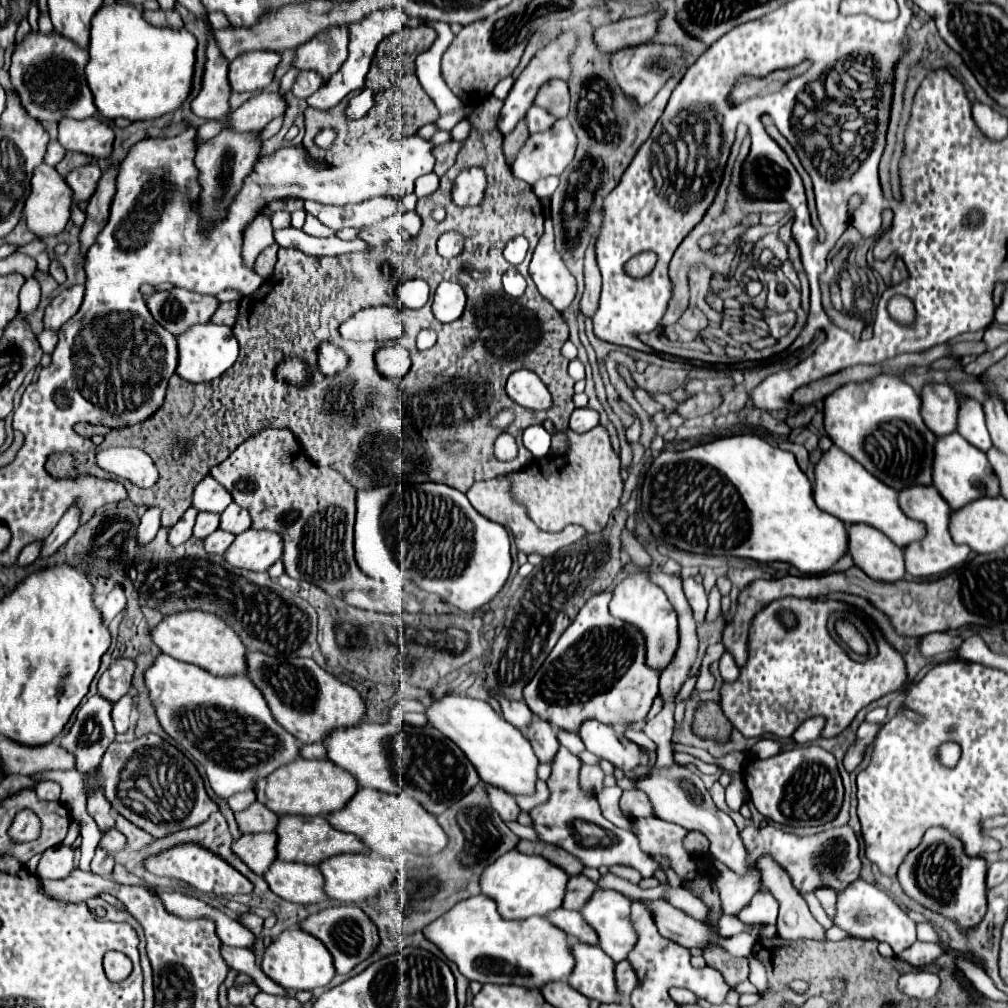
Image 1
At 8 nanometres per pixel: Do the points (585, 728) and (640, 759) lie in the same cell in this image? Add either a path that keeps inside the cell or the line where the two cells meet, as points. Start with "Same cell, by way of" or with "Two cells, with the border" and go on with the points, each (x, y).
Same cell, by way of (632, 758)

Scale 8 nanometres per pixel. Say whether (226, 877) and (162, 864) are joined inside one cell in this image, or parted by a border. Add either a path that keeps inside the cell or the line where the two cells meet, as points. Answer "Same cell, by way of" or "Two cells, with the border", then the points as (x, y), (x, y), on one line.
Same cell, by way of (216, 862), (174, 871)

